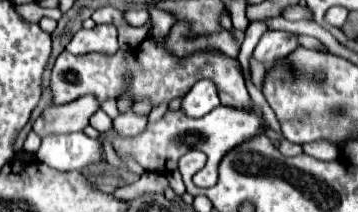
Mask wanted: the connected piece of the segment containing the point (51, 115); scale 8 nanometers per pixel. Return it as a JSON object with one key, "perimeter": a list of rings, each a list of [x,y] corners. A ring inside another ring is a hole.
{"perimeter":[[[91,96],[77,98],[75,102],[69,102],[63,106],[51,106],[35,120],[33,130],[41,138],[49,134],[81,132],[89,124],[89,118],[95,114],[97,108],[99,104]]]}

